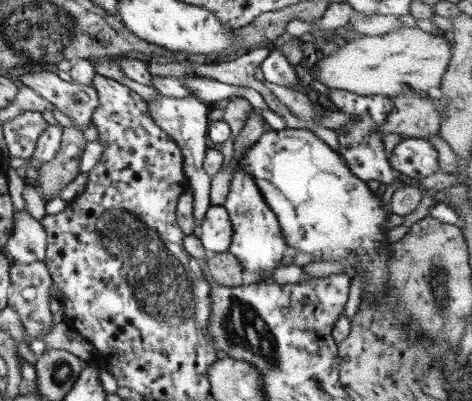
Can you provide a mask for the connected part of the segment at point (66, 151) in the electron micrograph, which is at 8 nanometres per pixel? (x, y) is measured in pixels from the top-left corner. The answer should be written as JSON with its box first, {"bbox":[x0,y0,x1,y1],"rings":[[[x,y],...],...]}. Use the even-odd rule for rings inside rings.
{"bbox":[37,127,86,204],"rings":[[[63,127],[61,146],[56,155],[46,163],[37,164],[38,190],[45,204],[55,198],[79,174],[79,163],[86,140],[83,130]]]}

